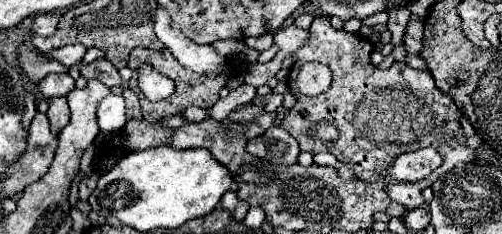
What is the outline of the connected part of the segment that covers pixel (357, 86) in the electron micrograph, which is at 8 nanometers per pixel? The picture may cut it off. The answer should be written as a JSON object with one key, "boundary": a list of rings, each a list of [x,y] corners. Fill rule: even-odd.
{"boundary":[[[316,16],[312,26],[308,28],[310,38],[304,48],[294,54],[294,66],[290,68],[288,86],[296,96],[296,104],[288,110],[288,118],[282,120],[282,128],[296,138],[300,150],[318,154],[322,150],[334,154],[342,164],[350,166],[356,178],[376,178],[376,172],[386,166],[386,162],[394,160],[394,156],[404,152],[414,152],[426,146],[432,146],[442,156],[442,166],[436,168],[428,182],[404,184],[404,188],[390,188],[390,198],[406,206],[408,210],[424,204],[422,190],[430,186],[440,174],[452,170],[456,164],[466,164],[476,158],[476,152],[466,146],[466,136],[460,126],[462,112],[454,104],[454,100],[442,94],[426,70],[408,68],[404,62],[394,62],[388,70],[372,66],[370,54],[374,46],[368,38],[350,34],[346,30],[334,30],[326,16]],[[306,62],[326,64],[334,78],[332,86],[314,98],[304,96],[294,86],[296,74]],[[328,120],[334,122],[340,136],[336,142],[314,142],[306,138],[306,130],[314,126],[314,122]]]}

